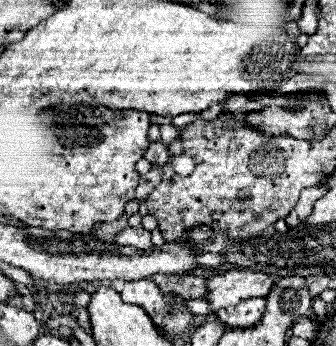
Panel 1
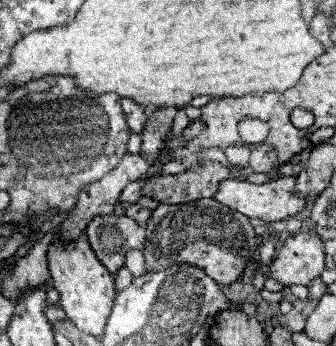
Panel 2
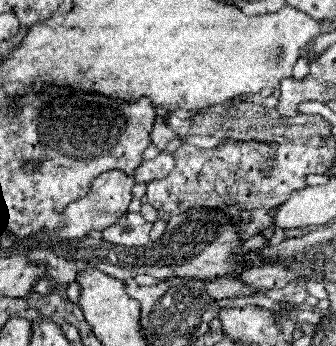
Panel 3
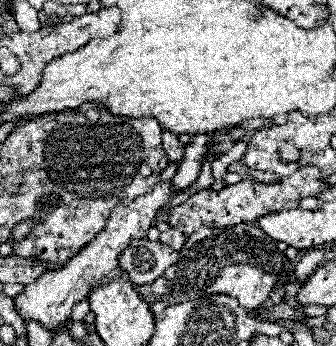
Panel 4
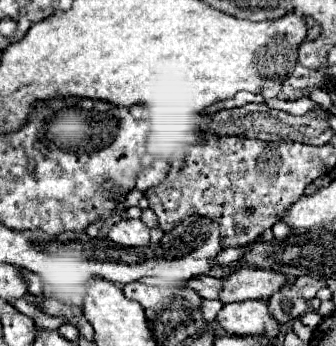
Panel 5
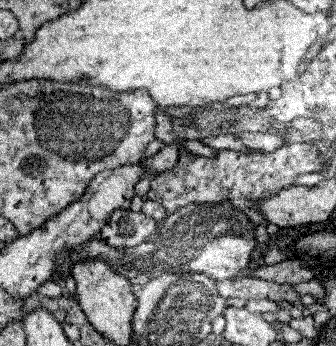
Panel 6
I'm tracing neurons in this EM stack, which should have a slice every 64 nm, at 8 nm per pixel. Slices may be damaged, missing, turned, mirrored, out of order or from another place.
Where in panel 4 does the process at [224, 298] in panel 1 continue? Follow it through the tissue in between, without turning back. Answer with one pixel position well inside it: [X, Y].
[328, 285]

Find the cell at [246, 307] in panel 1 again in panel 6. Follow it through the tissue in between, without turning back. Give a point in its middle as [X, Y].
[249, 331]

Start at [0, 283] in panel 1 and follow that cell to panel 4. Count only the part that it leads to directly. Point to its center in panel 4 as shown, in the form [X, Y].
[50, 301]

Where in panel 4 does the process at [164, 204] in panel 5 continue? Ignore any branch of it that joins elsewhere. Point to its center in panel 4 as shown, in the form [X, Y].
[242, 204]

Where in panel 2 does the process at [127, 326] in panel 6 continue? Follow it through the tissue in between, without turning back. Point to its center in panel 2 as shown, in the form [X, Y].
[87, 290]

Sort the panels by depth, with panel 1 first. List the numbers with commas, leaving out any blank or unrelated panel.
1, 5, 3, 6, 4, 2

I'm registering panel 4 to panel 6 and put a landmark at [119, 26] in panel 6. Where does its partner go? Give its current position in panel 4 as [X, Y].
[124, 59]

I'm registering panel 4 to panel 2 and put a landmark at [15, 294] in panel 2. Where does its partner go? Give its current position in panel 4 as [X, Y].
[50, 314]

